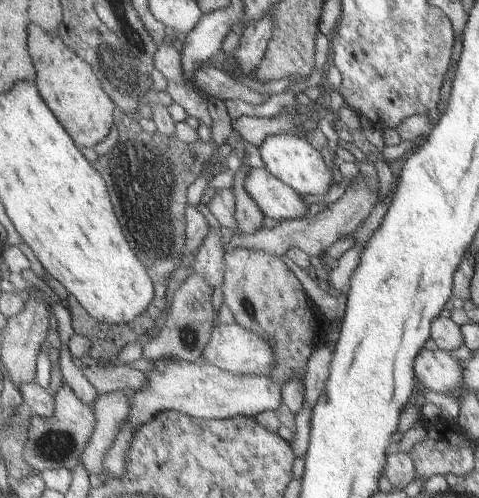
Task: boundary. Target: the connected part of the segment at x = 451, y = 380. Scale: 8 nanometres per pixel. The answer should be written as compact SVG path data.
M441 349L421 350L413 362L413 374L420 388L439 394L455 395L461 386L462 372L457 360Z

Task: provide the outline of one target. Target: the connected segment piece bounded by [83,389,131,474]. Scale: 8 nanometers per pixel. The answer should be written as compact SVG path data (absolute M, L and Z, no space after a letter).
M117 390L106 395L99 395L96 400L96 429L91 437L83 460L91 474L102 472L102 460L117 438L120 426L131 412L130 400L125 390Z

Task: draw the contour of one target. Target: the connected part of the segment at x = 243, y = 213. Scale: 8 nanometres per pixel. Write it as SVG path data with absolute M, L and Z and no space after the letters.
M243 161L243 166L240 171L234 174L232 180L232 194L235 199L235 218L239 228L243 233L256 233L264 228L263 216L264 212L259 208L259 205L249 196L248 190L245 188L245 179L249 176L249 171L252 168L248 166L246 161Z

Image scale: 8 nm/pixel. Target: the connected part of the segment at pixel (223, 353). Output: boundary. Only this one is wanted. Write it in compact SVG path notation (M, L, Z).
M234 322L232 325L219 324L216 327L209 348L203 352L201 361L242 377L243 375L261 376L269 374L274 367L275 359L274 347L270 344L270 341L266 341L263 337L255 335Z

